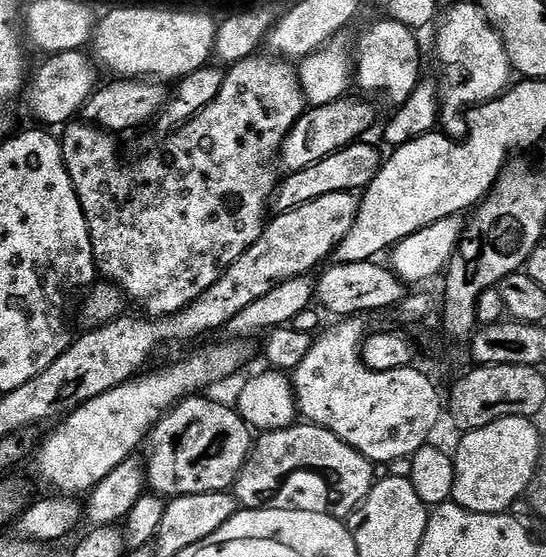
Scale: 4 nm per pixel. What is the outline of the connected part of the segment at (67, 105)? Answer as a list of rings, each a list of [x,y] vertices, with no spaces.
[[[64,51],[53,53],[33,76],[29,86],[24,90],[24,99],[28,102],[28,108],[41,120],[41,125],[52,126],[48,124],[60,124],[59,126],[67,125],[69,122],[75,121],[81,115],[81,109],[85,103],[92,97],[92,94],[99,85],[97,65],[88,53],[85,51]]]

